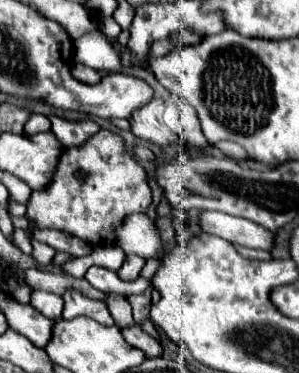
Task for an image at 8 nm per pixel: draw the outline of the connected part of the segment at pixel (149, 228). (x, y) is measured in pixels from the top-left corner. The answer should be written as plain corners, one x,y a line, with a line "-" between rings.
142,213
126,217
118,229
118,245
126,255
138,255
144,259
156,257
164,251
164,241
154,225
154,219

